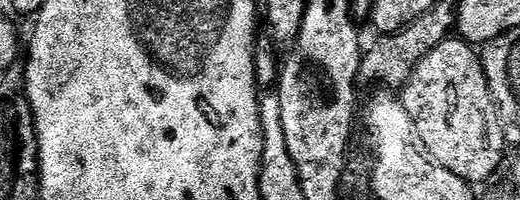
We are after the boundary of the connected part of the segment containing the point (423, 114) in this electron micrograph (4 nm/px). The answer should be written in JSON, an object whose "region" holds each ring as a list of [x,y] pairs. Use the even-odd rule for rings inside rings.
{"region":[[[447,39],[440,43],[440,47],[428,51],[428,55],[420,59],[414,73],[401,90],[400,100],[414,120],[423,150],[438,164],[452,171],[452,175],[460,175],[460,179],[477,183],[488,180],[497,171],[498,164],[502,161],[502,149],[504,150],[502,125],[498,122],[494,97],[490,94],[486,72],[482,70],[482,58],[475,46],[467,45],[461,39]]]}

